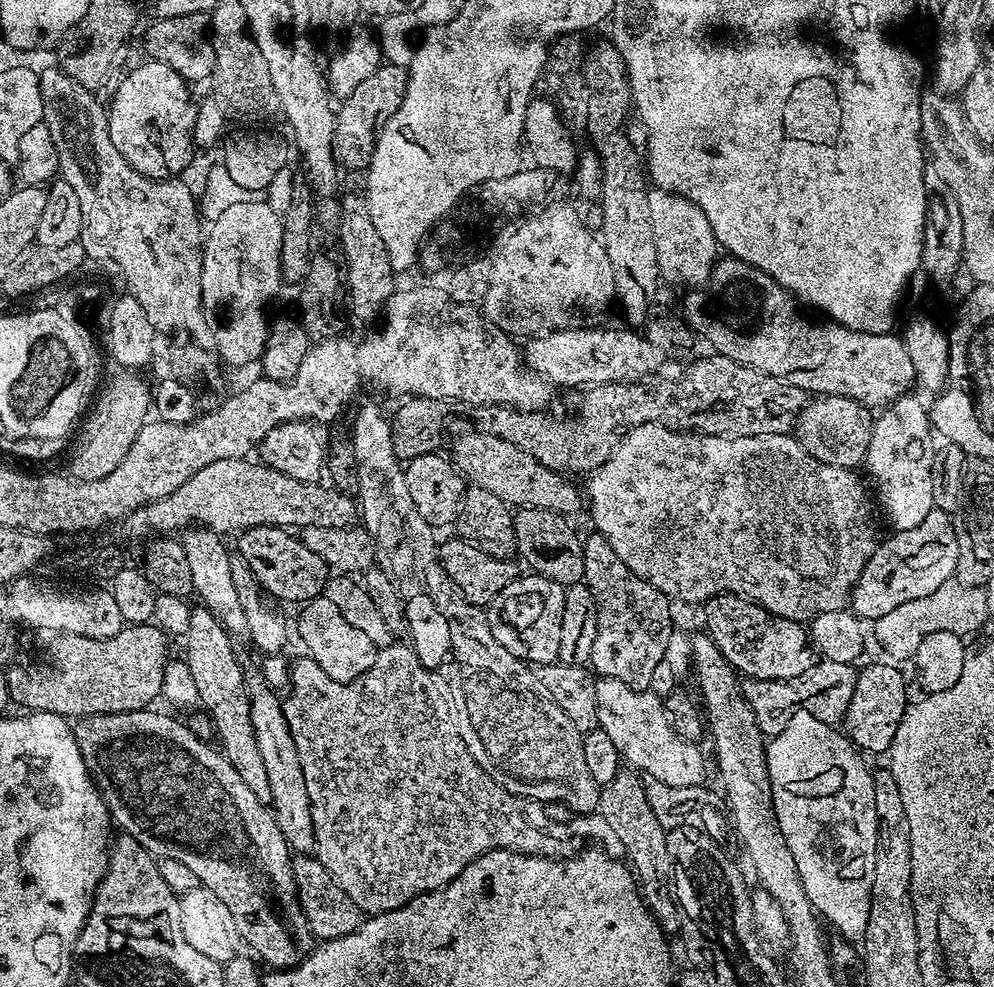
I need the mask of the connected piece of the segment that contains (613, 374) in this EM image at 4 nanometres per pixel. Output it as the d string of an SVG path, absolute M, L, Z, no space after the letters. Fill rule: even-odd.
M581 326L579 328L558 328L536 334L531 337L528 345L523 345L524 363L544 377L549 384L564 388L580 388L602 383L630 383L651 377L661 371L660 348L652 340L631 332L628 328L592 328L596 326Z

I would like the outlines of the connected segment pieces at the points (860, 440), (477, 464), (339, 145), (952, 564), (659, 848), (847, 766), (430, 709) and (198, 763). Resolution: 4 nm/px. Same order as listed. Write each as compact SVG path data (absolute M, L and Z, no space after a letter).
M822 394L807 401L796 416L794 435L806 452L818 462L854 470L865 461L874 419L873 411L865 404L845 396Z
M475 426L462 429L453 438L450 459L469 485L490 490L490 494L498 494L498 498L510 506L545 508L566 517L571 517L572 512L578 511L583 504L585 507L586 500L581 489L579 492L570 481L563 480L560 477L563 475L557 469L540 464L514 442L480 432Z
M384 62L370 78L365 78L363 82L354 90L354 94L343 97L339 101L340 106L335 109L336 133L333 142L335 158L341 165L348 168L367 169L372 161L376 139L380 133L380 127L388 121L390 114L398 110L402 104L402 98L406 94L408 85L407 71L393 64Z
M932 509L928 516L914 528L890 534L890 538L884 539L877 545L874 554L867 560L866 566L860 575L855 587L852 588L850 597L851 611L861 619L875 622L884 614L888 614L901 604L924 598L935 592L936 589L955 575L958 560L958 540L953 517L940 509Z
M621 770L618 774L614 774L614 779L611 782L603 784L600 789L598 816L603 827L611 835L616 836L618 842L622 842L624 856L638 881L640 899L648 907L649 914L659 922L665 933L672 934L676 931L676 933L679 933L682 928L682 920L680 924L680 912L676 909L675 898L672 897L672 864L674 864L674 857L670 854L670 850L666 850L668 833L662 826L662 822L658 822L654 810L650 810L650 802L646 800L646 790L641 773L635 770Z
M809 712L794 714L794 718L786 722L786 730L771 737L766 747L778 826L786 838L786 846L790 846L790 854L794 854L794 866L798 866L806 898L825 921L828 919L840 931L837 933L843 939L849 942L863 941L866 922L870 918L874 854L880 825L878 810L874 810L872 772L864 765L865 757L843 731L826 722L818 722L818 718Z
M394 644L386 648L381 647L377 651L373 666L348 684L330 678L330 674L326 674L326 670L322 670L322 666L318 666L318 662L314 662L311 656L304 654L301 657L296 665L295 663L291 665L290 679L287 681L289 682L288 697L283 697L282 705L286 726L289 727L290 737L294 740L298 762L301 763L306 792L309 794L310 818L313 819L314 855L322 862L322 866L326 866L330 878L334 878L336 885L346 890L346 894L350 894L350 902L354 902L354 906L358 906L361 913L389 912L400 908L403 904L409 904L423 892L436 892L439 888L446 887L454 878L458 878L458 874L462 874L462 870L470 862L474 862L482 854L493 852L496 848L507 852L521 852L524 856L556 858L561 854L571 853L573 851L571 848L575 844L582 843L587 836L596 836L602 832L595 815L576 814L571 817L572 821L569 824L555 824L544 813L547 811L540 801L528 800L525 796L515 796L502 786L498 786L498 782L494 782L490 774L486 774L486 770L478 766L478 762L474 762L459 728L456 727L455 717L452 717L446 708L444 713L444 708L438 704L437 698L430 696L431 673L422 667L416 652L409 645Z
M152 711L115 712L86 716L75 721L78 750L96 782L96 789L104 799L104 805L108 807L111 823L115 827L117 824L123 835L137 840L153 857L169 856L182 862L198 876L201 885L208 888L210 894L218 894L218 899L234 917L234 926L238 926L238 934L247 951L261 965L269 964L267 967L272 970L296 967L296 956L300 954L300 948L294 950L294 946L270 946L274 944L270 942L270 932L264 932L278 924L276 920L268 920L272 914L268 912L266 900L262 898L268 882L264 874L258 878L258 874L252 870L252 846L242 824L244 816L260 814L265 801L259 800L254 790L242 782L238 770L230 766L223 752L213 747L207 739L195 736L185 721L183 724L164 712Z

